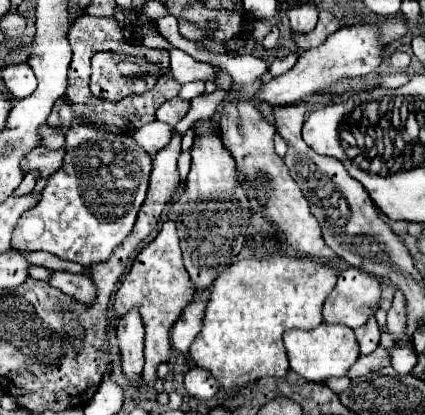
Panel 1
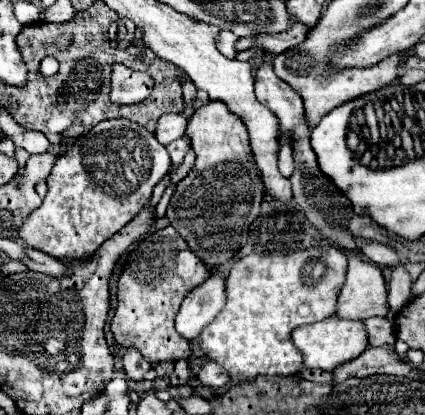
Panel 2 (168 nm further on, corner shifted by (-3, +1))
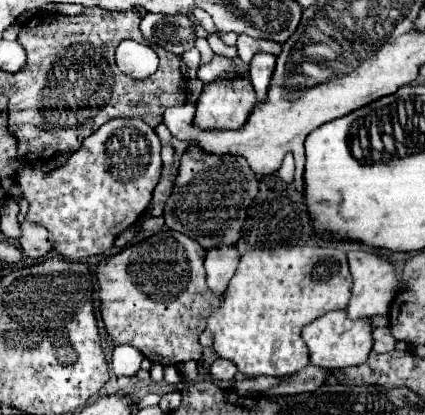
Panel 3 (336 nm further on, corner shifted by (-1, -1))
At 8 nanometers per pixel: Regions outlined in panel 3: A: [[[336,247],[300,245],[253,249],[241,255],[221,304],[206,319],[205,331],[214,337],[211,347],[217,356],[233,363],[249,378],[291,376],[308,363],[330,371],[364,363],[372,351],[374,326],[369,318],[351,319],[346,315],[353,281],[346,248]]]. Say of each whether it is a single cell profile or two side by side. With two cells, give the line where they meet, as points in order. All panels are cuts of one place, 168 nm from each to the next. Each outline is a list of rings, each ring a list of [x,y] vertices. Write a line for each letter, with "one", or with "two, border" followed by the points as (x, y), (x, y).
A: two, border (344, 310), (332, 310), (319, 315), (301, 330), (301, 338), (308, 350), (310, 362)

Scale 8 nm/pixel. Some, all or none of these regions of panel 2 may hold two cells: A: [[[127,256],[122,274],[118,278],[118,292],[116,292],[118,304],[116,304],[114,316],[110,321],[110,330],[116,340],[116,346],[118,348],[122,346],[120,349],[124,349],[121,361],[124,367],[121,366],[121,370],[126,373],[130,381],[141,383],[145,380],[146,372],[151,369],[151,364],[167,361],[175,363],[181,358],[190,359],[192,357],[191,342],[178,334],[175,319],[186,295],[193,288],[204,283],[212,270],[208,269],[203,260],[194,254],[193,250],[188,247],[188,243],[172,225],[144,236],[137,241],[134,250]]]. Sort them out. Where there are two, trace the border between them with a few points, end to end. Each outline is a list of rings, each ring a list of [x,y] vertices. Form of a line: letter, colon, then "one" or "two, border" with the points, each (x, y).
A: two, border (123, 348), (134, 346), (150, 365)

